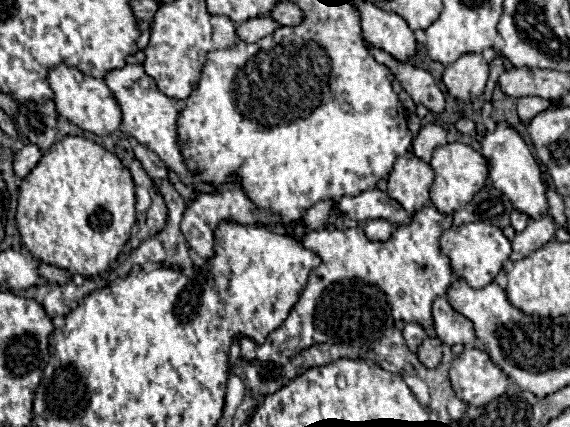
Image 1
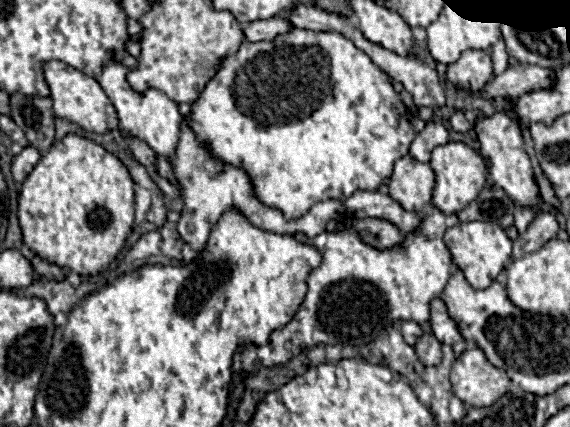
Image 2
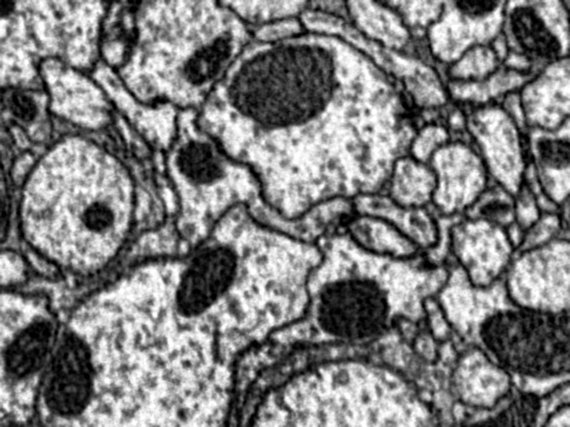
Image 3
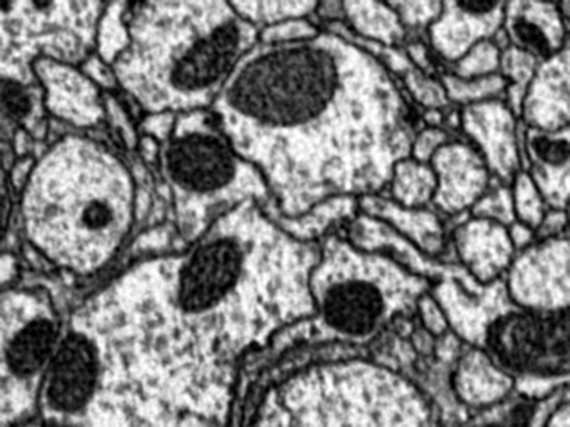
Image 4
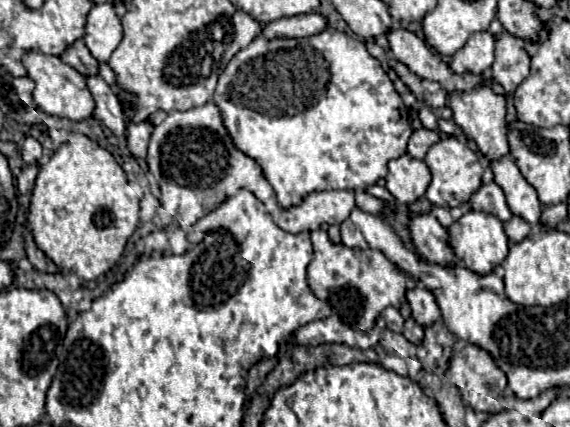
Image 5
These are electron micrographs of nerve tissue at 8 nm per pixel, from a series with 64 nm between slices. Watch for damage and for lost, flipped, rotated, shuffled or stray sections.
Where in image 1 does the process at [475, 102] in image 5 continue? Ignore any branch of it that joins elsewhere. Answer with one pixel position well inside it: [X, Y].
[514, 172]

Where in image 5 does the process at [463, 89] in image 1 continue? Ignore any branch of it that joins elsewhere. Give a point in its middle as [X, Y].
[476, 57]

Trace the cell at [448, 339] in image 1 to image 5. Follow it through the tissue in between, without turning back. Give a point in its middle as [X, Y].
[424, 309]

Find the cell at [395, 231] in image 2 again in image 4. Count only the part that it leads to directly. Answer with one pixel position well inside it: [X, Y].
[541, 351]

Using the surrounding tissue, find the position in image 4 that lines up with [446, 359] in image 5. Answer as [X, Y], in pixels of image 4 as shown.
[453, 363]

